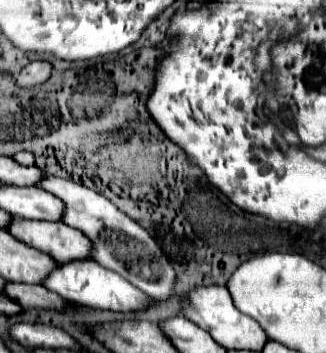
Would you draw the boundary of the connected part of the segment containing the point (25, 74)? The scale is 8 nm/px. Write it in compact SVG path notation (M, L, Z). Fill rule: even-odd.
M30 62L22 68L22 72L16 76L16 86L20 88L32 88L36 84L42 84L48 76L50 76L52 68L48 66L48 62Z

